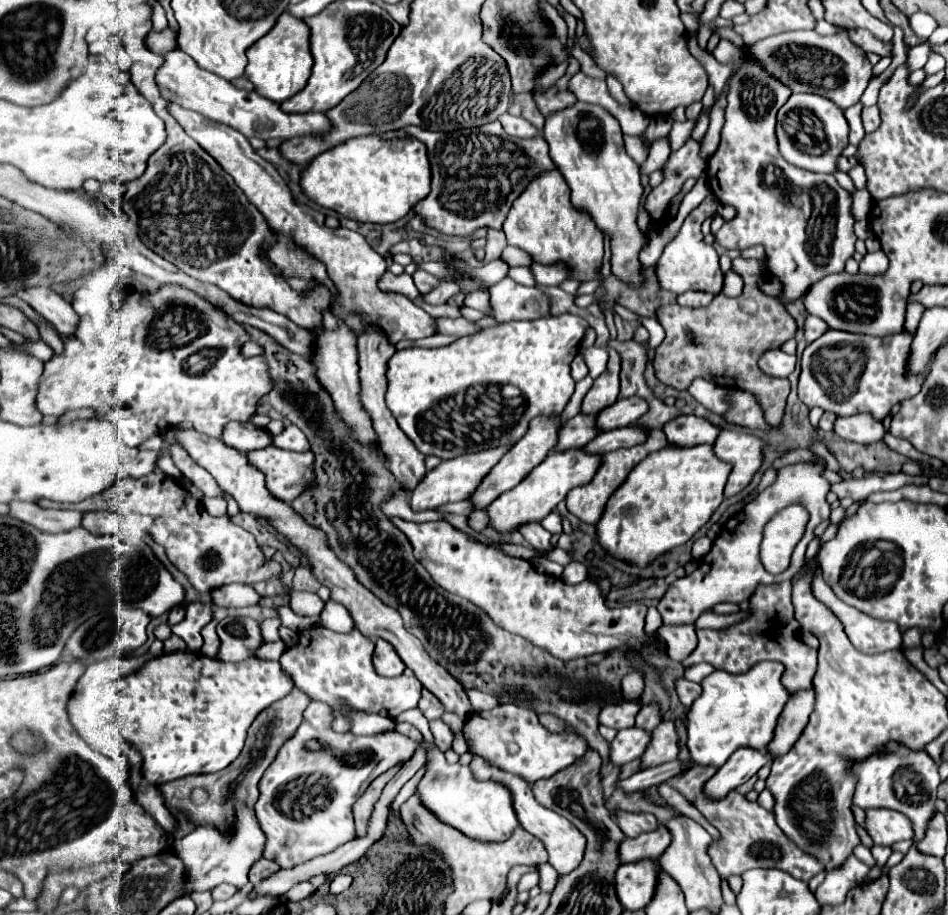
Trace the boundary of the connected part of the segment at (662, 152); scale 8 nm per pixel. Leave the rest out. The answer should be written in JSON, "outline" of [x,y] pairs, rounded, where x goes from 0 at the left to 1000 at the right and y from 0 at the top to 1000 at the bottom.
{"outline":[[[704,150],[690,154],[687,158],[685,169],[680,178],[676,181],[675,189],[686,191],[695,186],[704,177],[708,167]]]}

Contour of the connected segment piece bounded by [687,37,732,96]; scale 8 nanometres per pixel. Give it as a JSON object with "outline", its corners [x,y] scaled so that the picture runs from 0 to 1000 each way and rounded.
{"outline":[[[734,40],[727,42],[725,48],[728,58],[743,70],[743,74],[745,74],[745,79],[749,83],[749,92],[753,94],[755,105],[757,105],[759,98],[766,94],[766,87],[768,87],[768,83],[772,79],[772,70],[759,70],[759,68],[755,68],[749,59],[746,59],[745,55],[736,50]]]}

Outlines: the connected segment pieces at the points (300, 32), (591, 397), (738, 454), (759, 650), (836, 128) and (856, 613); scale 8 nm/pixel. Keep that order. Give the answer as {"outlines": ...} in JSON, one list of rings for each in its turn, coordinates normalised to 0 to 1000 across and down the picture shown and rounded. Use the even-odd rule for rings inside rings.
{"outlines":[[[[300,13],[295,22],[291,24],[291,31],[283,35],[283,39],[276,39],[272,48],[266,48],[262,52],[262,72],[259,83],[270,94],[270,101],[278,107],[285,107],[289,111],[300,111],[314,103],[329,79],[329,57],[327,57],[327,31],[321,22],[310,20],[306,13]]],[[[643,380],[643,393],[641,402],[637,409],[633,409],[627,415],[627,422],[620,426],[614,439],[614,450],[629,452],[641,444],[646,444],[652,437],[652,426],[654,426],[654,387]]],[[[764,470],[757,477],[753,494],[757,501],[768,503],[772,507],[772,516],[764,533],[766,544],[776,542],[791,529],[791,525],[804,509],[806,487],[808,483],[804,479],[778,470]]],[[[833,636],[800,640],[791,654],[793,673],[768,689],[735,687],[734,710],[726,717],[726,721],[719,721],[719,728],[728,730],[732,726],[747,723],[757,732],[778,737],[791,732],[795,726],[804,721],[819,721],[829,728],[825,745],[831,752],[831,756],[854,752],[862,732],[862,710],[857,710],[842,697],[842,680],[838,678],[838,662],[833,649],[835,649]],[[821,673],[825,673],[825,680],[821,678]]],[[[835,103],[833,109],[821,122],[821,157],[823,168],[833,179],[857,186],[857,188],[882,188],[882,175],[888,164],[895,160],[895,133],[890,129],[890,120],[878,114],[878,109],[861,103]]],[[[863,603],[860,608],[860,614],[861,623],[859,623],[859,632],[857,632],[857,636],[854,636],[854,638],[857,638],[857,647],[861,649],[861,656],[865,656],[867,660],[871,660],[871,662],[878,667],[878,671],[884,673],[884,678],[888,680],[890,691],[895,693],[897,702],[899,702],[907,713],[911,713],[911,715],[926,715],[926,713],[945,710],[945,708],[951,706],[951,691],[949,691],[949,686],[947,686],[945,680],[939,680],[939,678],[924,678],[924,675],[920,675],[920,673],[907,669],[907,667],[903,667],[903,664],[890,660],[888,656],[884,656],[882,649],[878,647],[878,643],[873,643],[873,638],[867,634],[867,623],[865,623]]]]}

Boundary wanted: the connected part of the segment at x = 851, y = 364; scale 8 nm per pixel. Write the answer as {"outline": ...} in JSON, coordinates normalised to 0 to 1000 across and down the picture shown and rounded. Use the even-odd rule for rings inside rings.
{"outline":[[[873,361],[869,363],[869,367],[852,376],[850,383],[846,385],[842,435],[852,446],[863,444],[884,455],[918,450],[922,457],[932,459],[943,442],[966,433],[975,420],[977,404],[970,409],[958,407],[960,376],[962,376],[960,363],[926,369]]]}

